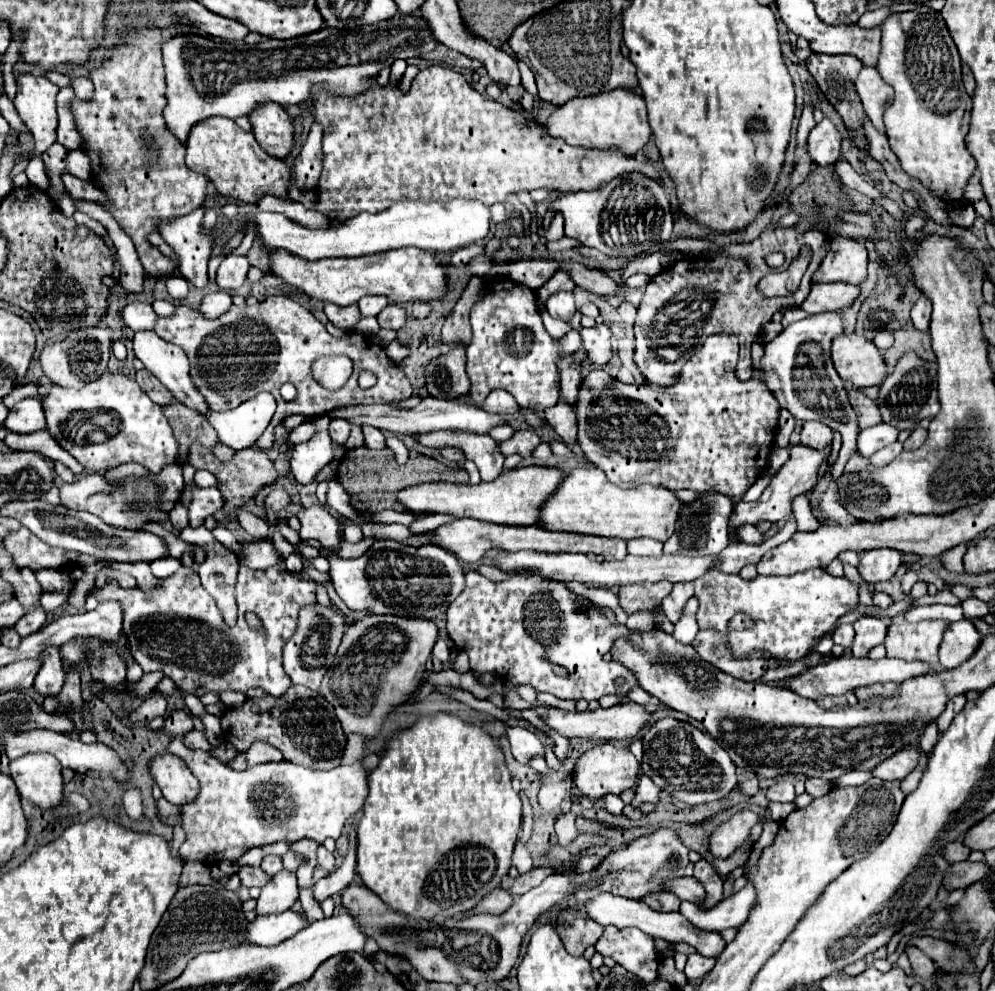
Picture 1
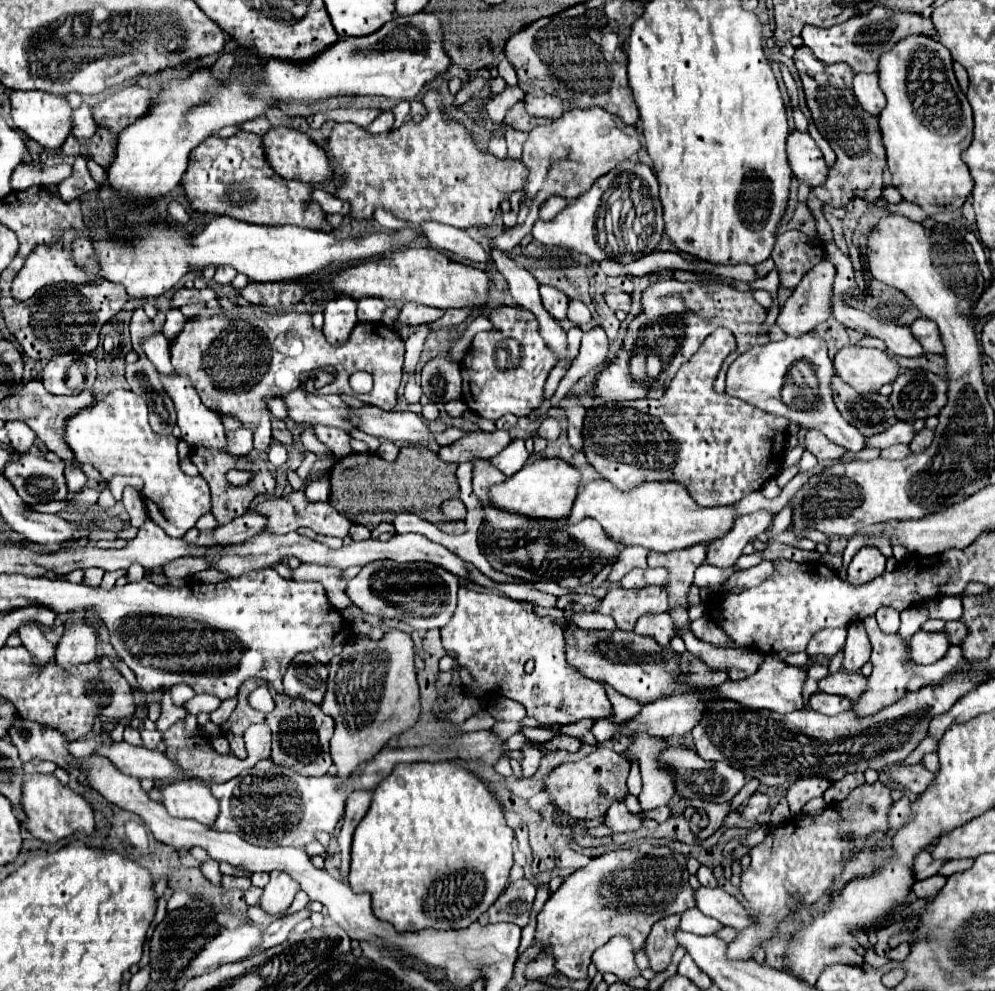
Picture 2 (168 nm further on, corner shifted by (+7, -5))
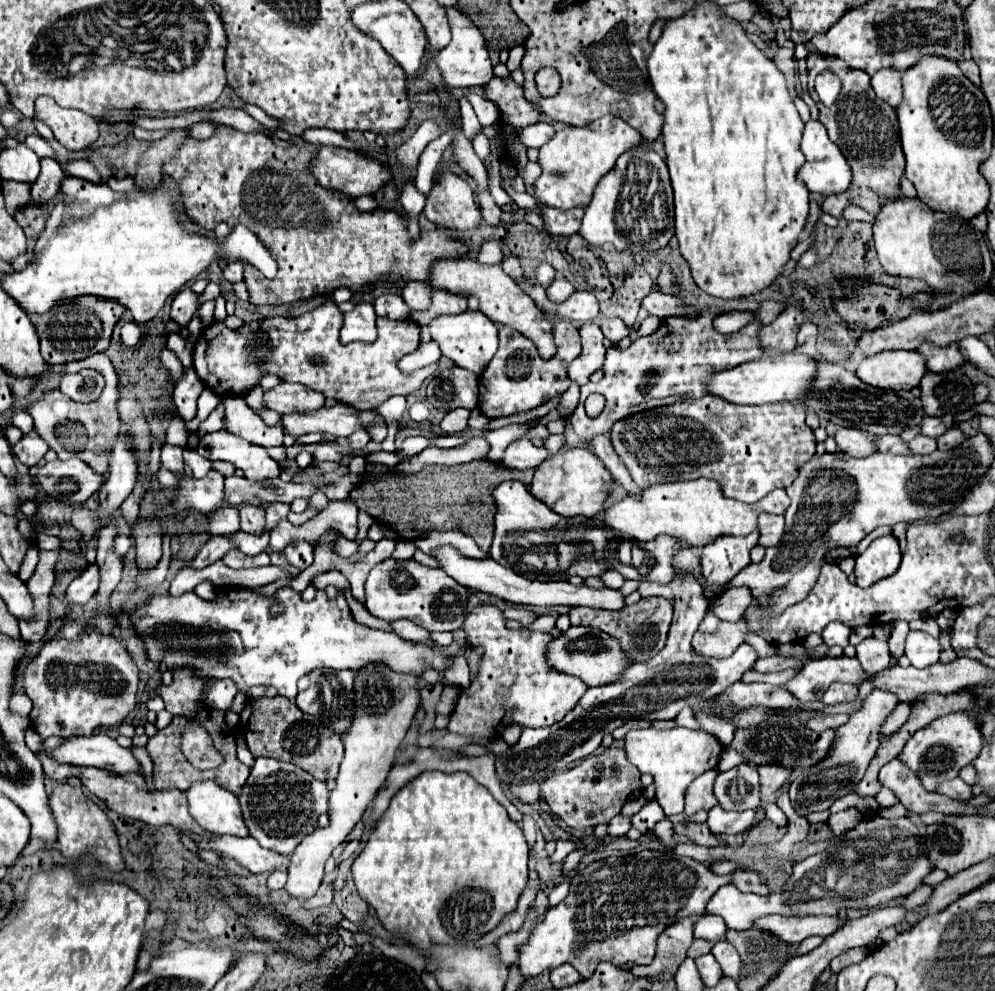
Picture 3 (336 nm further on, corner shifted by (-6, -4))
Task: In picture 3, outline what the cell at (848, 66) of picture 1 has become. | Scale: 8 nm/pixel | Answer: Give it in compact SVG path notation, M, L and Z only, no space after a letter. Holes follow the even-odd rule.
M810 52L806 62L808 62L808 92L820 108L820 122L826 126L828 136L834 140L834 144L840 146L844 158L852 168L852 184L848 186L848 190L842 194L826 196L822 200L822 212L834 218L842 218L842 212L854 204L864 208L868 214L876 216L882 204L896 200L896 196L900 198L900 178L904 176L904 154L898 136L896 112L880 98L876 98L870 86L870 76L864 74L864 70L846 68L834 56L826 56L820 52ZM824 70L830 70L842 78L842 90L830 108L826 108L820 102L814 90L814 80Z

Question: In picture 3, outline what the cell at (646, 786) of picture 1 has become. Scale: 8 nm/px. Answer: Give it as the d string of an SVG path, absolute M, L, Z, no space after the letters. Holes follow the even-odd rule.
M674 726L670 730L630 730L626 734L626 756L628 760L642 772L654 776L656 786L656 800L664 808L666 816L680 814L684 810L684 796L688 786L706 770L716 768L722 744L708 732L702 730L688 730Z

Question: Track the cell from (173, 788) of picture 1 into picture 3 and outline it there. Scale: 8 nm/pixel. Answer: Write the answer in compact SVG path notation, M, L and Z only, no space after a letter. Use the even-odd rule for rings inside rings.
M206 780L186 790L190 816L208 832L248 836L238 798L220 784Z

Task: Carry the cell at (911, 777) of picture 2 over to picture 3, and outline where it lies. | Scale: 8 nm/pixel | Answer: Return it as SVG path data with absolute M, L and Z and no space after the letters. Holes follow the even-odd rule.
M956 778L956 780L946 780L944 784L940 784L940 786L936 788L936 792L946 794L946 796L950 796L950 798L954 798L954 800L968 800L968 798L972 798L972 786L968 786L968 784L962 782L960 778Z

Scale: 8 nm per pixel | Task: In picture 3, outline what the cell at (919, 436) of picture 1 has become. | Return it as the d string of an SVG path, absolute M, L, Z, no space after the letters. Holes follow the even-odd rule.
M948 428L942 436L936 438L936 442L938 442L938 450L954 448L954 446L958 446L962 440L964 440L964 434L962 434L962 430L958 430L958 428Z

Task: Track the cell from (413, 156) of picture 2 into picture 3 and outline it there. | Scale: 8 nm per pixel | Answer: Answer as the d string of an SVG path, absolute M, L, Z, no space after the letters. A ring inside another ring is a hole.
M444 168L434 180L422 214L430 222L450 230L476 230L482 218L476 204L476 190L450 168Z

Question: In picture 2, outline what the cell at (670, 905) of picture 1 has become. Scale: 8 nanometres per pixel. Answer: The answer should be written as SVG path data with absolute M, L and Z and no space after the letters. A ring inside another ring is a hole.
M669 915L657 921L649 933L645 953L649 957L649 969L661 973L669 967L671 957L677 949L675 929L679 929L679 915Z

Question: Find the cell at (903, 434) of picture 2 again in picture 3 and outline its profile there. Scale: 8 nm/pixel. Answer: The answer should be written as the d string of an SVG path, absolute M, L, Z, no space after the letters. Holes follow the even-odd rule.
M926 416L926 418L922 420L922 424L920 424L920 434L922 434L922 436L938 438L944 430L946 430L946 428L944 428L944 424L942 424L940 418L930 418L930 416Z

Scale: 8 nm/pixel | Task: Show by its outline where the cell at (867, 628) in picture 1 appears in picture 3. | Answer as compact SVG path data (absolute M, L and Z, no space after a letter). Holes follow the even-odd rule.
M874 636L864 638L856 646L856 658L860 660L866 674L878 674L878 672L886 670L888 664L890 664L888 644L884 640L874 638Z

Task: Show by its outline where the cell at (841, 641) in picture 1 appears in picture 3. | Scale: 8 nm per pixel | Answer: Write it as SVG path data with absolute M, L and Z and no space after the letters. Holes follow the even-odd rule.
M832 622L832 624L828 624L828 628L824 628L822 640L824 640L826 646L842 646L842 648L846 648L850 632L852 630L848 626L844 626L840 622Z

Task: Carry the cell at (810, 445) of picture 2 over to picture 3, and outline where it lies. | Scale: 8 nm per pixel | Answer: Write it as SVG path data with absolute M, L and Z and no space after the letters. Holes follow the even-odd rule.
M838 426L834 440L836 440L838 450L846 456L852 456L852 458L864 458L876 450L872 444L872 436L866 432L860 432L856 428Z

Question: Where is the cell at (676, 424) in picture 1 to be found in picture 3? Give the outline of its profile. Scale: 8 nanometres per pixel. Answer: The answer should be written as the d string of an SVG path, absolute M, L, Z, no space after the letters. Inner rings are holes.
M708 394L704 398L684 398L670 406L658 406L652 410L636 412L636 416L628 416L624 420L616 420L610 430L610 440L616 454L628 468L632 480L636 480L640 488L648 488L650 484L658 482L712 478L720 484L724 496L752 504L774 488L790 486L802 464L814 456L816 440L804 418L804 408L788 402L740 406L728 404L728 400L720 400Z

